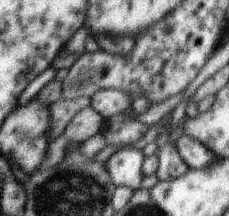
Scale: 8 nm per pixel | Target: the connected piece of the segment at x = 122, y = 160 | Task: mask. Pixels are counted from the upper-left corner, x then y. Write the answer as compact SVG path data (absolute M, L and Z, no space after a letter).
M132 147L118 149L107 160L107 168L117 187L130 187L135 192L142 183L142 161L144 155Z

